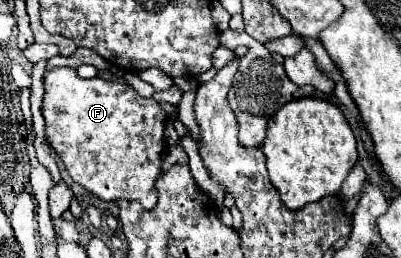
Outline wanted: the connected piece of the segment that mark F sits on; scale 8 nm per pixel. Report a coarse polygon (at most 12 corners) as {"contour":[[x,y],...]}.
{"contour":[[43,73],[45,137],[101,201],[157,205],[167,113],[123,81]]}

